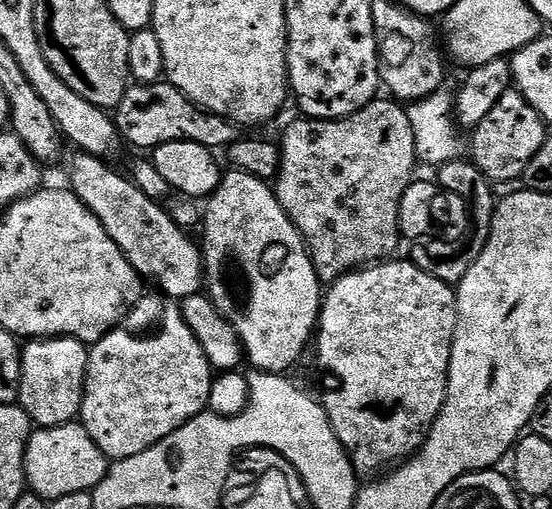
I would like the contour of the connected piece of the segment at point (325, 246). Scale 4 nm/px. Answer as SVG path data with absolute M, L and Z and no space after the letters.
M376 98L366 108L361 108L356 114L346 117L345 120L312 120L309 118L298 118L295 124L290 124L286 128L286 133L280 139L282 150L282 162L278 165L278 178L276 181L276 193L278 202L290 221L296 225L298 231L302 233L306 247L310 249L310 257L314 263L314 269L319 280L323 282L333 282L344 275L347 275L363 266L369 266L393 257L400 241L400 229L398 226L398 215L400 214L400 200L402 195L408 190L408 186L415 179L414 164L416 157L414 151L414 136L412 124L409 121L407 109L401 103L393 99Z

